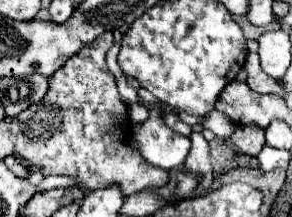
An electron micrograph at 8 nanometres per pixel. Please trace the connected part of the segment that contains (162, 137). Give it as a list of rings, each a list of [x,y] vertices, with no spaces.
[[[142,102],[149,109],[149,119],[137,127],[133,127],[133,137],[137,151],[141,157],[161,169],[177,169],[185,163],[191,139],[175,133],[171,127],[163,125],[163,113],[155,105],[148,105]]]

